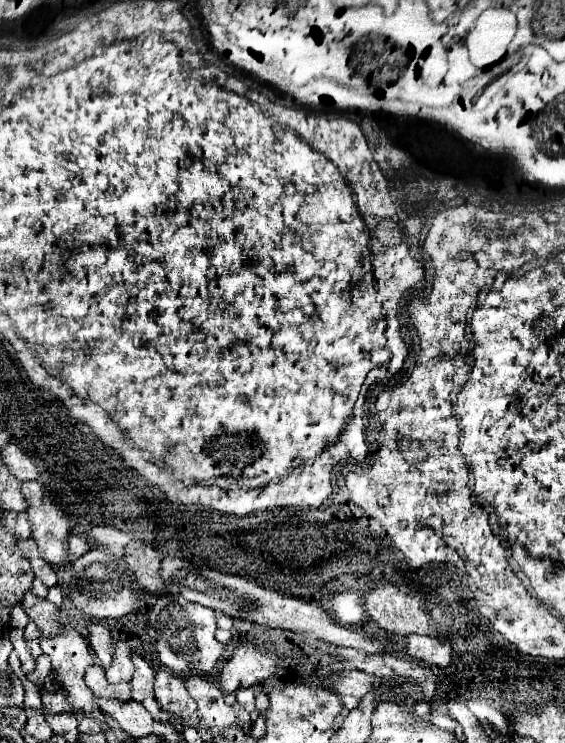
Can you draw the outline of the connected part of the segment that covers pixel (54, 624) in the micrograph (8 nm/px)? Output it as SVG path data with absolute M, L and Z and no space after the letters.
M28 590L22 604L26 608L26 614L40 626L42 636L54 636L56 630L62 628L62 622L56 620L62 616L62 608L54 606L52 602L42 600L32 590Z

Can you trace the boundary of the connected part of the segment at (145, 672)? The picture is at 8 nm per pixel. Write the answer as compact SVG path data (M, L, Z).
M132 656L132 664L134 664L134 676L130 680L132 686L132 698L136 702L140 702L152 716L154 720L162 720L164 714L158 706L158 702L154 700L154 690L152 690L152 682L154 682L154 670L150 668L150 664L146 660L142 660L140 656Z

